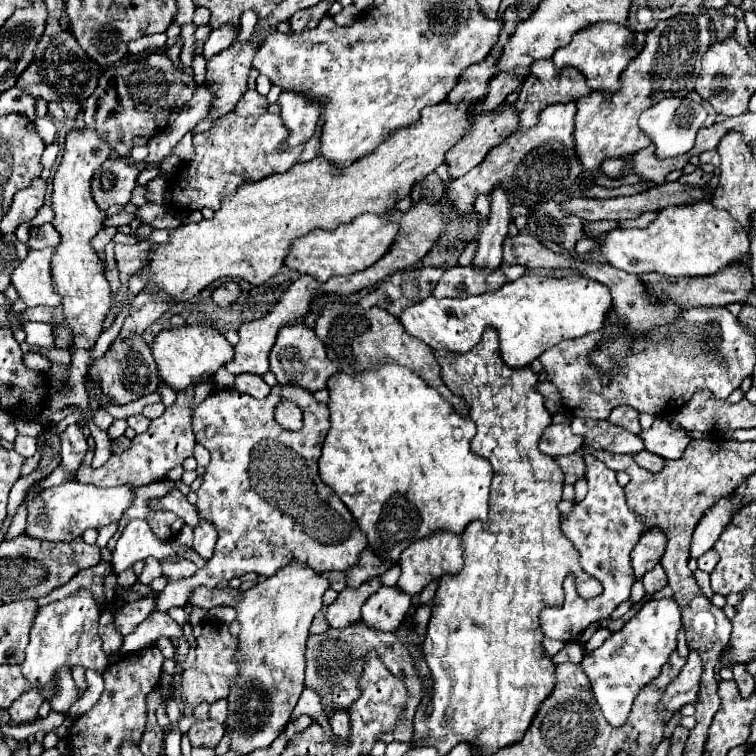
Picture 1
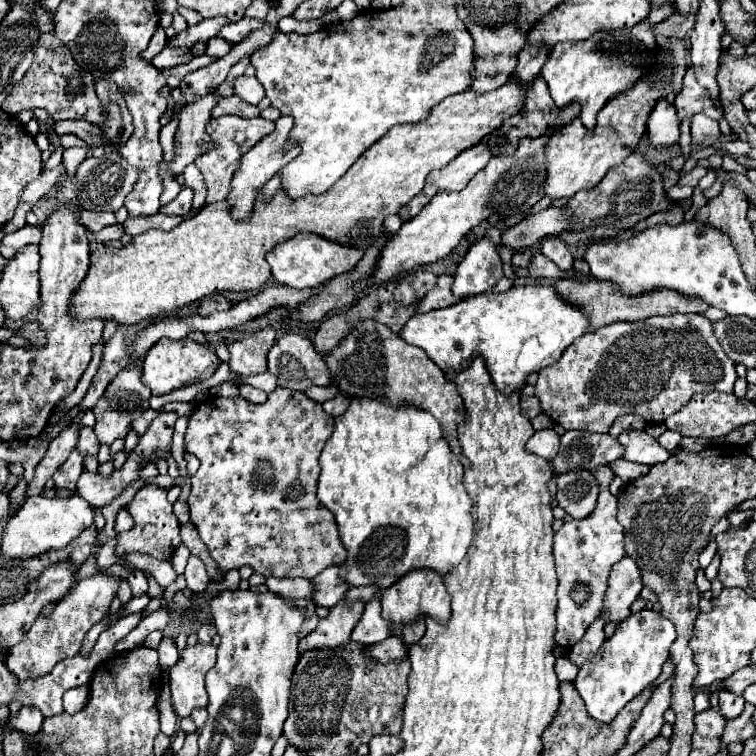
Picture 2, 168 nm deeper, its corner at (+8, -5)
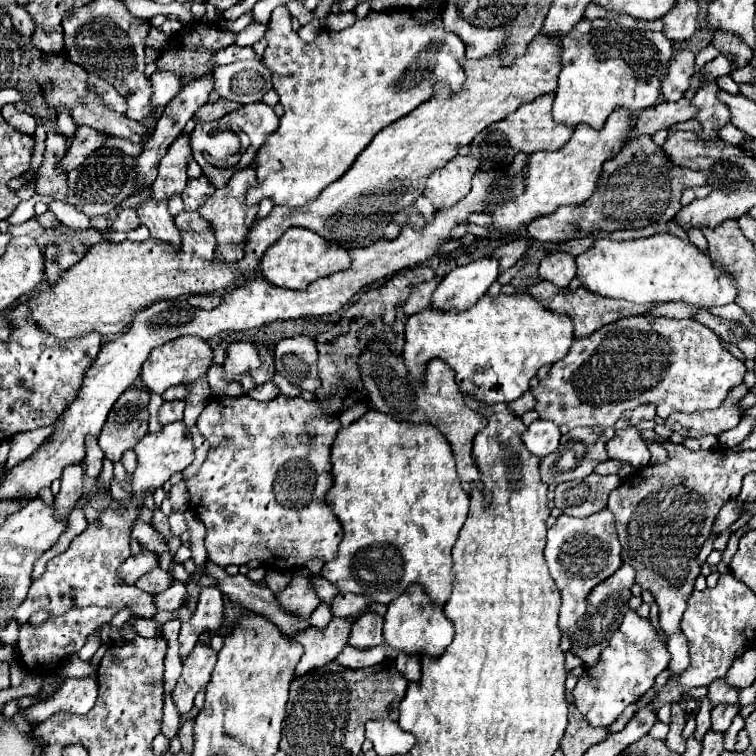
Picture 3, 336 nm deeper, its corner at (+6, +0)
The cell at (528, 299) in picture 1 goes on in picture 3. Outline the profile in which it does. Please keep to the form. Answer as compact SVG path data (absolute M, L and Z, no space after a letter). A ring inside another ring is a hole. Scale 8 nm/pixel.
M526 293L514 295L484 295L474 307L466 311L420 311L406 321L406 345L404 345L404 365L412 379L420 383L424 377L426 365L432 359L442 359L456 373L458 387L474 397L476 401L494 405L494 403L510 403L518 399L522 393L530 389L530 379L542 365L552 365L566 357L574 337L572 337L572 319L564 315L556 315L544 309L536 299Z

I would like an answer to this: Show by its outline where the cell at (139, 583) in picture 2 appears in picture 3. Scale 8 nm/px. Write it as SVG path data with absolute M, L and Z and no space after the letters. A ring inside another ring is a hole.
M160 567L154 569L154 571L150 571L148 575L144 575L144 577L136 583L138 589L142 589L142 591L146 591L146 593L150 593L150 595L158 595L158 593L166 591L170 585L172 585L172 577L170 577L166 571L162 571Z

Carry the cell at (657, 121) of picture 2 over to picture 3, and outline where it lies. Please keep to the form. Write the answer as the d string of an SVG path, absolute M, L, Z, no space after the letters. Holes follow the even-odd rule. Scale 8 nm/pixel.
M680 49L674 53L662 79L662 95L666 101L680 101L684 97L684 91L690 87L694 75L694 63L696 55L690 49Z

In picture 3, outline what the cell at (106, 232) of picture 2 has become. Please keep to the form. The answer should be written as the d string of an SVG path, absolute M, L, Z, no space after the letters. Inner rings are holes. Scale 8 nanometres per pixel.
M124 209L124 211L120 211L118 219L114 221L114 231L132 231L136 227L140 227L136 209Z

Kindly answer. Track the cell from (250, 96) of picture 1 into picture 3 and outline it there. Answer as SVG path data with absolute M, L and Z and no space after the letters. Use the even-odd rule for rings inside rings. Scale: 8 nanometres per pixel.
M218 99L214 103L206 103L204 107L200 107L200 111L196 111L194 119L196 121L218 121L222 115L238 109L240 105L238 103L232 103L232 101L226 101L226 99Z

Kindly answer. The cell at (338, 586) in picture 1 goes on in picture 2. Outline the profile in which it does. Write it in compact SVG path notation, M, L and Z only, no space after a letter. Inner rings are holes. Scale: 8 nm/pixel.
M268 578L266 586L272 592L288 596L288 598L294 598L294 600L298 600L298 598L312 600L314 598L314 584L310 584L310 580L304 580L304 578L290 578L290 580Z

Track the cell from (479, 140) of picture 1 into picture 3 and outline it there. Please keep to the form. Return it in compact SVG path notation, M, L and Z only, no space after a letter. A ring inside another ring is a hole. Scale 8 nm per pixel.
M470 155L454 157L446 167L434 171L428 181L424 195L432 199L434 209L454 207L472 189L472 175L478 171L478 161Z

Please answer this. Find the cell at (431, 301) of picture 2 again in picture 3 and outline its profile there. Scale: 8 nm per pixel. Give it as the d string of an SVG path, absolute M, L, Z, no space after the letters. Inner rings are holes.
M434 277L432 281L418 283L418 285L412 289L412 293L408 295L408 299L406 299L402 311L404 311L406 315L414 315L414 313L418 313L418 311L428 309L430 297L432 297L432 293L434 293L434 289L436 289L438 283L440 283L440 277Z

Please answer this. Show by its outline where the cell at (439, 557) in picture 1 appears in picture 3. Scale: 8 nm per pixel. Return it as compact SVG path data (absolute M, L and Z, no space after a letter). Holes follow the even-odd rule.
M410 585L398 599L388 605L388 613L384 617L384 639L386 645L394 647L406 655L442 655L446 647L452 643L454 625L444 617L444 611L428 601L420 585Z

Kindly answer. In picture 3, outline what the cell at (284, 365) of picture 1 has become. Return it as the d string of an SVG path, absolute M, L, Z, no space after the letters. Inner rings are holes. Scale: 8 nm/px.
M304 335L282 339L274 347L274 361L276 373L302 387L304 391L314 393L320 387L320 377L316 371L318 351L314 339Z

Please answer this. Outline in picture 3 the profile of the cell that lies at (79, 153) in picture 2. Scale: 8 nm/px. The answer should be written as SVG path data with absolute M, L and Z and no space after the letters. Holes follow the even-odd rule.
M35 195L27 201L22 201L7 218L7 221L12 225L22 224L33 217L33 207L37 202L43 202L48 205L53 200L50 196Z

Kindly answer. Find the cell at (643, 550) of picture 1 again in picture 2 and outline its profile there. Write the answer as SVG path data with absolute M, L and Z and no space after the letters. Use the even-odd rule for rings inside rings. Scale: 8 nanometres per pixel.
M624 556L618 564L612 566L602 618L606 622L626 620L630 616L630 604L638 598L640 590L642 590L640 568L630 556Z

